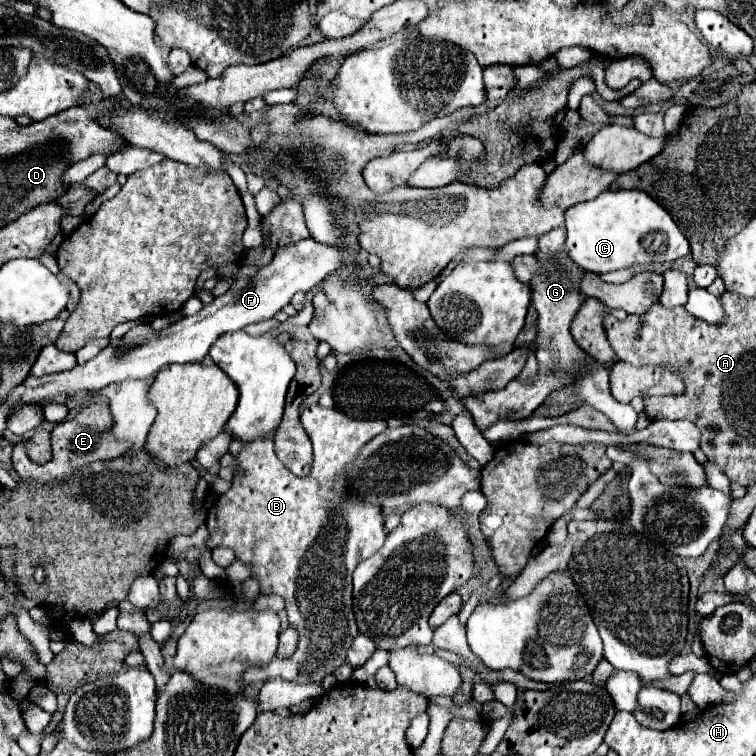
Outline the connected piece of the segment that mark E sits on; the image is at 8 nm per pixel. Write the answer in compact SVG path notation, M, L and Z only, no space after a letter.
M94 403L84 407L74 419L66 419L58 425L54 425L50 437L52 437L52 459L44 465L38 465L34 461L30 461L30 457L26 455L26 451L22 451L22 443L16 443L12 449L12 465L16 469L16 473L30 481L60 481L64 477L68 477L76 467L94 463L94 461L106 461L106 459L114 459L120 457L128 451L128 443L126 441L118 441L112 435L112 427L114 419L110 413L110 407L106 403Z

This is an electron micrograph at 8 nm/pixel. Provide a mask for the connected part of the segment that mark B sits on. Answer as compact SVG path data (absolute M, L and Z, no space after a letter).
M318 403L304 407L300 421L314 445L314 467L310 475L296 477L284 467L284 463L276 457L272 433L256 437L254 441L244 443L242 451L234 457L236 469L232 487L208 509L206 527L210 535L206 549L212 551L220 545L234 549L238 559L252 567L252 575L260 581L260 593L276 593L284 597L288 621L300 633L300 643L292 657L274 657L266 667L248 667L240 677L244 685L268 681L272 677L288 679L294 683L322 683L328 673L334 673L334 669L346 661L348 643L352 641L352 635L358 633L352 613L352 571L362 559L374 555L386 539L380 507L348 493L344 483L346 467L356 461L360 449L370 439L388 429L386 421L352 419L336 407L322 407Z

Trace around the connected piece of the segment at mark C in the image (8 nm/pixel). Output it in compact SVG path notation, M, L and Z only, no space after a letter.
M602 191L596 199L578 203L566 211L566 229L564 251L580 269L598 275L642 263L676 261L690 253L688 239L668 211L642 191Z

